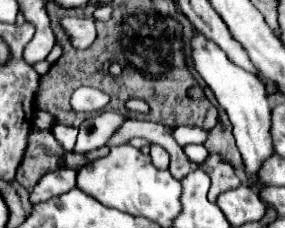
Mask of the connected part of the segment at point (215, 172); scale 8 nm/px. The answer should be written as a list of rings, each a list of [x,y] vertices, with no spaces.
[[[210,154],[208,160],[200,168],[212,180],[212,186],[210,186],[210,192],[208,192],[208,200],[212,200],[212,202],[216,202],[220,192],[226,192],[226,190],[232,190],[232,188],[240,186],[240,178],[236,176],[234,168],[216,154]]]

